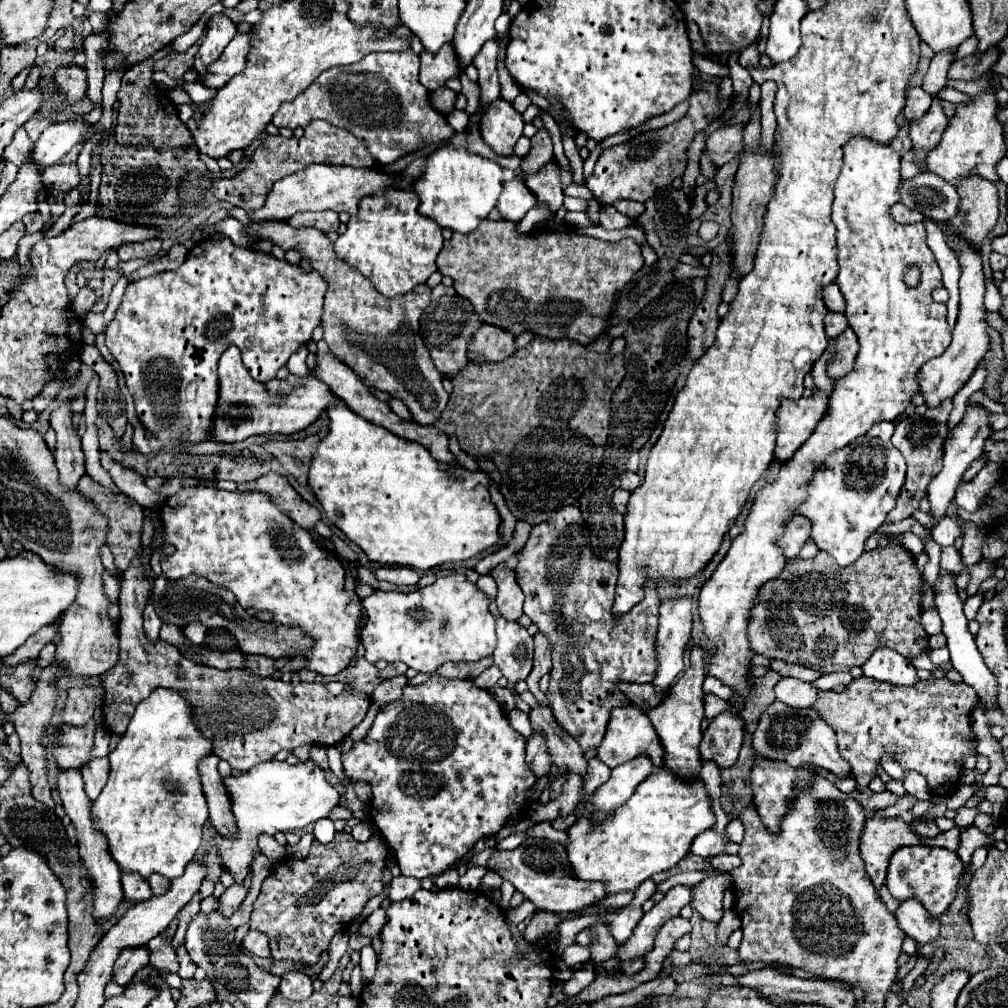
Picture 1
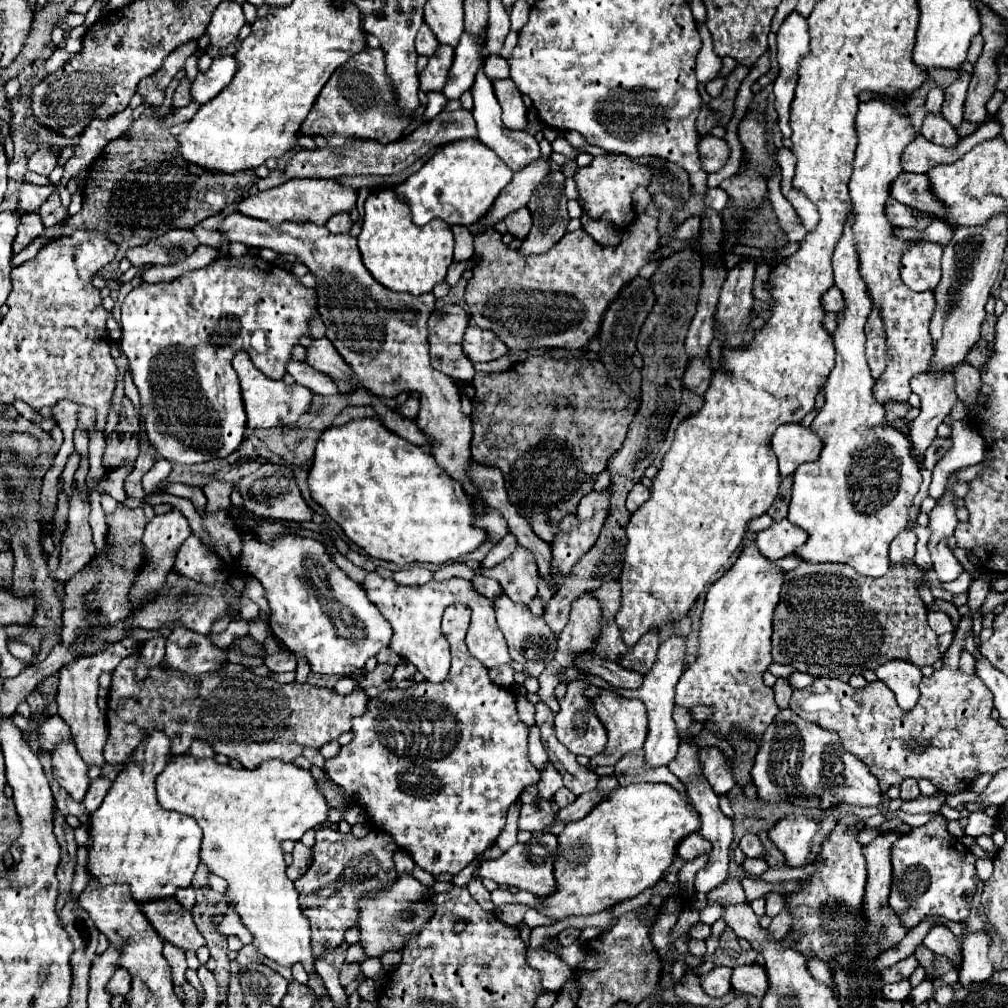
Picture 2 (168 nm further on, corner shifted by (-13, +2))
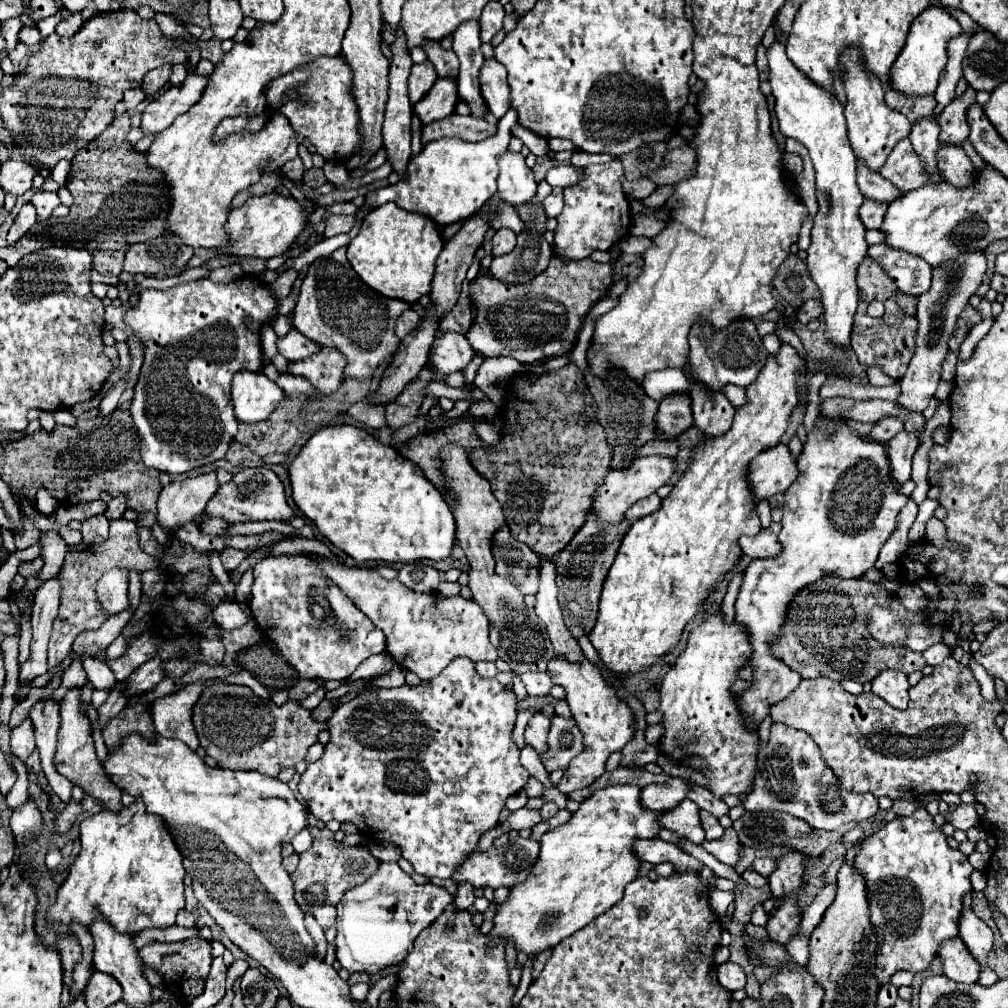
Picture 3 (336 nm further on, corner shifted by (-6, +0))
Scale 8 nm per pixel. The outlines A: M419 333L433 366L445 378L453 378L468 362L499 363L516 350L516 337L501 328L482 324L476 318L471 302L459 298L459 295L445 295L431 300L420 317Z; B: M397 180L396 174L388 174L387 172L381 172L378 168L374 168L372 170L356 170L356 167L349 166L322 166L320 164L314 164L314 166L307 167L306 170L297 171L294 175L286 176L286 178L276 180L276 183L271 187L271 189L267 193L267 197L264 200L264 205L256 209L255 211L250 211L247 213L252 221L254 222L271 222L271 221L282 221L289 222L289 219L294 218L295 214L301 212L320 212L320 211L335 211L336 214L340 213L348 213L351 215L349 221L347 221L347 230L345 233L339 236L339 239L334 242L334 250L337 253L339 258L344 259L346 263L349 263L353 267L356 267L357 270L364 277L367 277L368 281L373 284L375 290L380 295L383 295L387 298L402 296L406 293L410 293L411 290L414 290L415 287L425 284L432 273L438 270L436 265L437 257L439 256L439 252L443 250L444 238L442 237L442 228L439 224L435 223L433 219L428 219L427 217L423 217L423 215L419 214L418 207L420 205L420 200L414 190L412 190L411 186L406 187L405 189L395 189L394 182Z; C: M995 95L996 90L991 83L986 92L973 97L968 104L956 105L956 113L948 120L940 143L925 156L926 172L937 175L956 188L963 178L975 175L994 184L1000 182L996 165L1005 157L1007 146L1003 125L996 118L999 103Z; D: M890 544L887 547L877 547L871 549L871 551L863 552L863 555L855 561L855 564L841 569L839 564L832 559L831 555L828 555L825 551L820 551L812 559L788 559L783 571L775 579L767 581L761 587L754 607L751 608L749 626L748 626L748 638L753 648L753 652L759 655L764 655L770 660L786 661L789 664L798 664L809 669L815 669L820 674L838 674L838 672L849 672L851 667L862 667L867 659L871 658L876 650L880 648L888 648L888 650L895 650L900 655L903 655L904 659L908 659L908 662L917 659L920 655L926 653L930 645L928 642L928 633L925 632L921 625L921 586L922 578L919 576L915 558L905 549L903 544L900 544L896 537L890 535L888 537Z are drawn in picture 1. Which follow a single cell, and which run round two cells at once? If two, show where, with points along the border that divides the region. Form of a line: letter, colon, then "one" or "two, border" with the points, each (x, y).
A: two, border (481, 323), (472, 333), (470, 341), (466, 345), (466, 359), (468, 361)
B: two, border (393, 188), (380, 188), (371, 194), (367, 194), (358, 203), (358, 208), (351, 216)
C: one
D: one

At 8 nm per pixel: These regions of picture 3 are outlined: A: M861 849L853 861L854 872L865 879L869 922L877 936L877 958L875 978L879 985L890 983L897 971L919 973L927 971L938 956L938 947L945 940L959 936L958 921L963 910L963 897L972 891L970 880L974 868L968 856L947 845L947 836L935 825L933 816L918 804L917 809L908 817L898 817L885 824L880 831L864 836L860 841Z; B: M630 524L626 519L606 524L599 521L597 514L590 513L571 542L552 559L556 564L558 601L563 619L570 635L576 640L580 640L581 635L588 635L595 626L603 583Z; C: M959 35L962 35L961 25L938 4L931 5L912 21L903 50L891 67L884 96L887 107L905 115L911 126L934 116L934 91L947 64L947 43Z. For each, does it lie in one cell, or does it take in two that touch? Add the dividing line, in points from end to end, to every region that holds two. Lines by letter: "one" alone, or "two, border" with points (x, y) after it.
A: one
B: one
C: two, border (887, 88), (893, 88), (906, 96), (933, 95)

